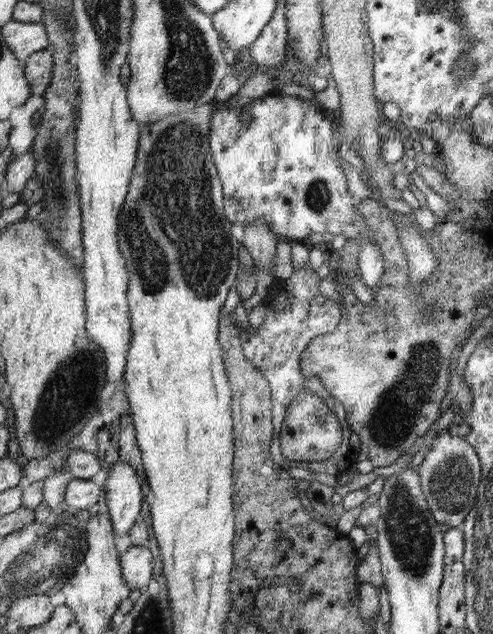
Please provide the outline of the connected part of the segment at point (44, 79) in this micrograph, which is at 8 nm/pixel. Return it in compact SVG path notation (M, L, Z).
M49 49L34 53L24 64L24 74L28 78L33 95L39 101L51 83L55 71L55 55Z

